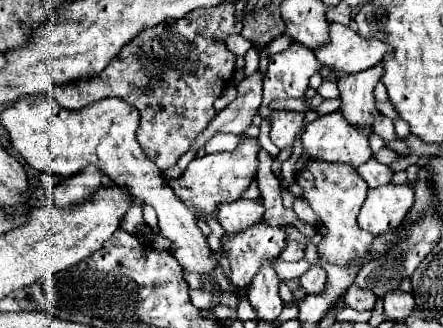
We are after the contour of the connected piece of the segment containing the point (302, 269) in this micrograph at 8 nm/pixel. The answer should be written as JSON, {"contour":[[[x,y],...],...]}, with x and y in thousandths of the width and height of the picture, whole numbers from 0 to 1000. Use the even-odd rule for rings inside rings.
{"contour":[[[619,790],[614,796],[614,814],[632,838],[637,857],[650,857],[650,851],[668,851],[668,845],[686,838],[704,808],[691,790],[668,796],[668,802],[650,802],[650,796],[637,796],[637,790]]]}

